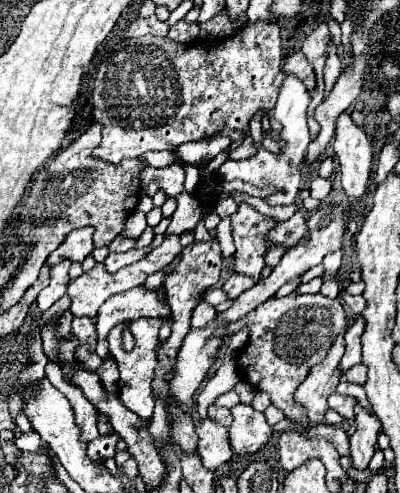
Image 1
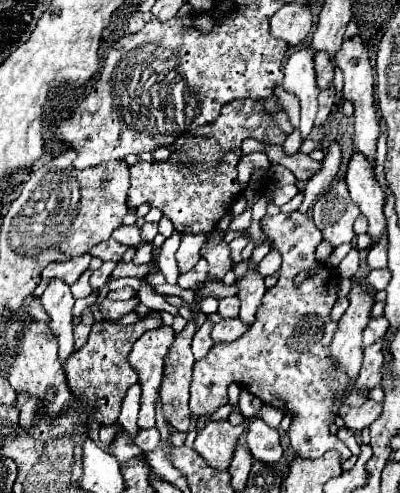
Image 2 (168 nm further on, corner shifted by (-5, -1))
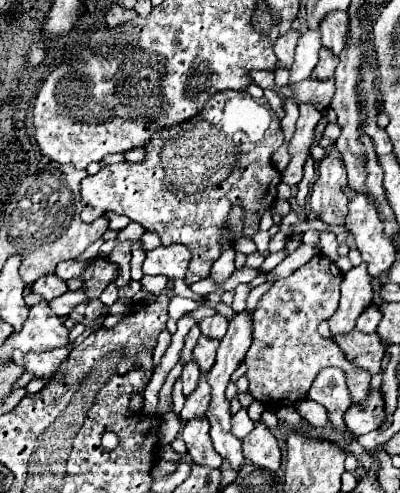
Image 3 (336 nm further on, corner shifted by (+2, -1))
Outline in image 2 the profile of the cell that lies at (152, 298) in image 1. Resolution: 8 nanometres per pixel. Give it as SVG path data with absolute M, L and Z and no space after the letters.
M103 298L101 304L99 304L99 310L103 314L105 320L119 320L123 314L127 312L133 312L137 306L137 300L131 298L131 300L125 300L125 302L119 302L119 300L109 300L109 298Z

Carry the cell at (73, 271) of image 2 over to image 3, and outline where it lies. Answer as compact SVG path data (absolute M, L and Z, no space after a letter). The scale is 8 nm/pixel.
M52 272L52 274L44 274L44 276L40 276L34 284L32 284L32 292L36 292L36 294L40 294L44 300L52 300L52 298L56 298L56 296L60 296L60 294L64 294L68 290L68 284L66 284L66 280L62 280L56 272Z

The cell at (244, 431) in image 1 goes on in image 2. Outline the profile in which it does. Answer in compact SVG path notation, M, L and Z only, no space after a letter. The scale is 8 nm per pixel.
M253 420L247 424L247 448L255 460L265 464L277 464L283 456L279 434L275 428L267 426L263 420Z

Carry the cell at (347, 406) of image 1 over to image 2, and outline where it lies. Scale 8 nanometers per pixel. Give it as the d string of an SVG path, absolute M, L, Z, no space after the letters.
M367 400L359 408L353 408L353 406L341 406L339 408L339 416L343 418L345 426L355 430L355 432L361 432L363 428L369 428L381 416L381 412L383 412L383 408L375 400Z

